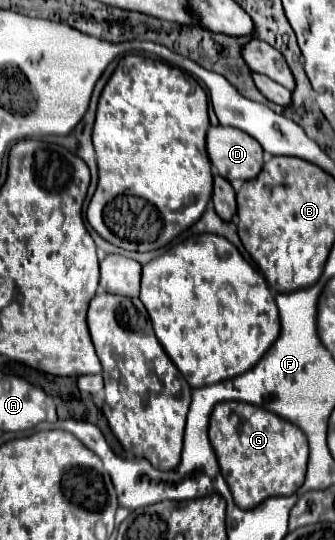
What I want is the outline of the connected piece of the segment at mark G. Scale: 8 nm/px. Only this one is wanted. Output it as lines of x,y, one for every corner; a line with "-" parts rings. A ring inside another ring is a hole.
219,402
211,412
209,440
239,508
255,508
271,496
291,496
303,484
309,454
307,438
295,424
265,408
247,402

